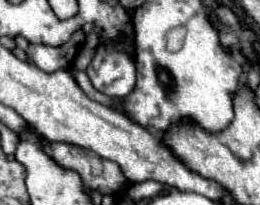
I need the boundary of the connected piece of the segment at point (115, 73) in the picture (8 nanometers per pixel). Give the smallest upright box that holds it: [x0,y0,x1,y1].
[86,45,136,99]

